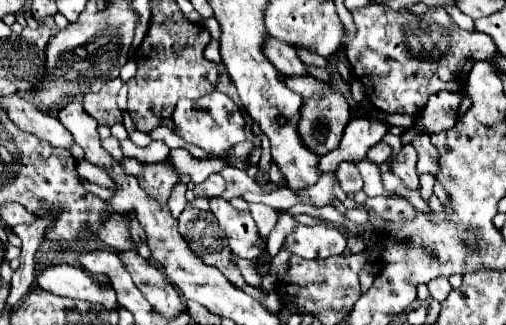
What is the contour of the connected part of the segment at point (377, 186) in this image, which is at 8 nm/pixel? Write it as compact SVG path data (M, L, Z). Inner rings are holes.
M365 157L359 161L353 161L353 163L357 165L357 169L363 177L363 191L367 193L367 197L379 197L379 195L393 197L395 195L395 193L387 193L387 189L383 187L383 181L381 181L381 171L371 159Z

